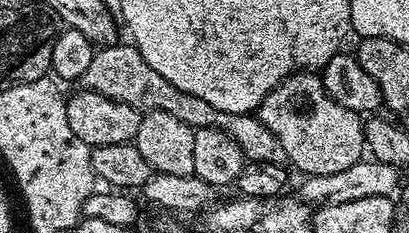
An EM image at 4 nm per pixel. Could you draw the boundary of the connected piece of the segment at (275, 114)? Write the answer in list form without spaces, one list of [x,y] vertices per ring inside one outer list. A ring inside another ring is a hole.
[[[300,71],[283,79],[265,97],[257,116],[261,122],[281,141],[281,145],[289,148],[289,163],[300,171],[300,176],[324,175],[325,173],[341,173],[341,169],[349,169],[349,165],[360,162],[365,155],[363,141],[364,120],[356,112],[337,105],[327,95],[323,80],[311,71]]]

